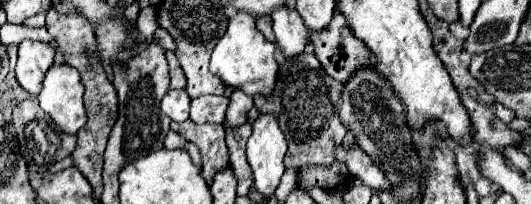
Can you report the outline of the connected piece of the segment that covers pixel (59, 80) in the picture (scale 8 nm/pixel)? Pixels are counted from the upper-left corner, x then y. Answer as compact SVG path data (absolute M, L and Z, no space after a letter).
M54 64L38 94L40 108L64 134L76 134L86 124L86 110L82 104L82 82L78 70L66 64Z

